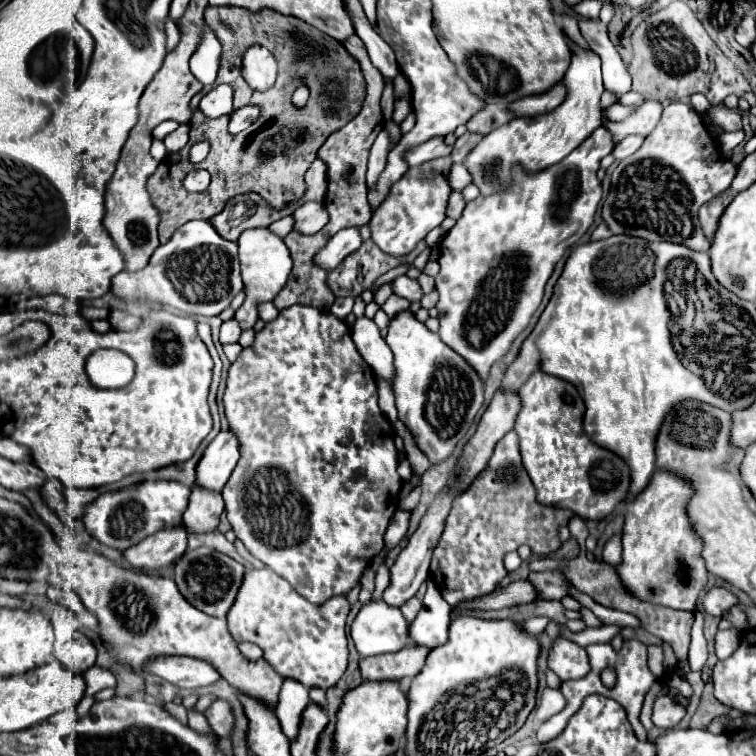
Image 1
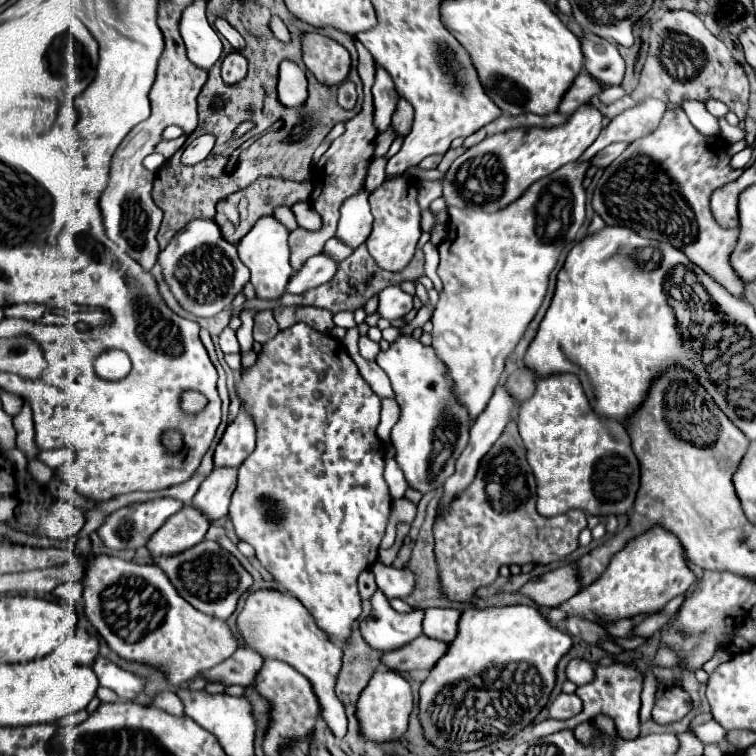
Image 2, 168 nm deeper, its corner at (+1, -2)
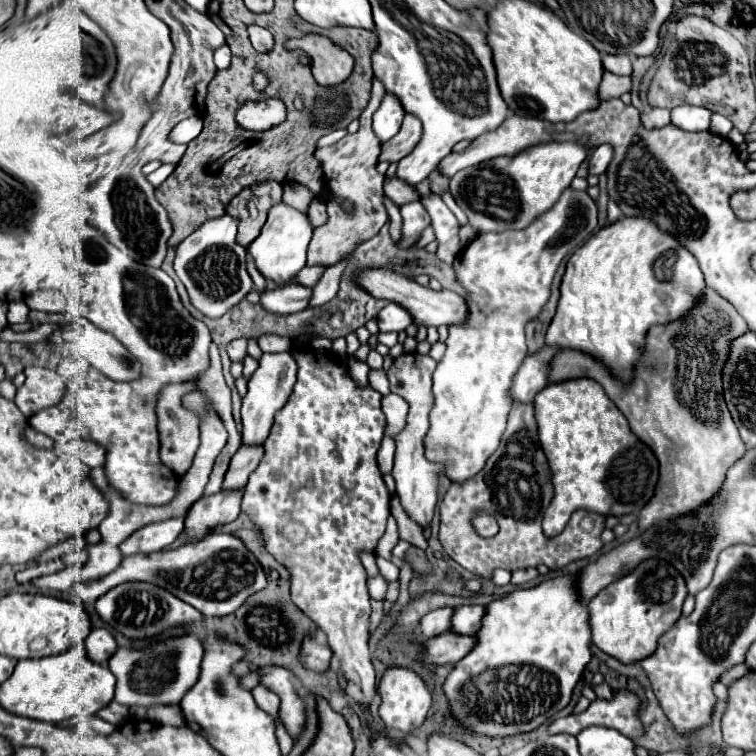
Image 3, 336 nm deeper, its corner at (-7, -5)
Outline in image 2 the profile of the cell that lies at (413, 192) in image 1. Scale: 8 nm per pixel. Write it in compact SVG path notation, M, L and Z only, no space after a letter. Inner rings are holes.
M397 176L397 178L385 180L369 196L375 222L373 222L373 232L365 244L367 244L373 260L377 262L377 266L381 266L383 270L401 272L401 268L405 268L411 262L415 248L417 248L417 242L423 234L417 192L411 190L411 186L413 186L413 180L409 180L407 176Z

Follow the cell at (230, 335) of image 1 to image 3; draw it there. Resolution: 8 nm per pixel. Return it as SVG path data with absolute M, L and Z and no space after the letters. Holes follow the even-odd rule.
M235 339L227 347L227 355L229 355L231 361L243 361L245 353L247 353L247 341L245 339Z

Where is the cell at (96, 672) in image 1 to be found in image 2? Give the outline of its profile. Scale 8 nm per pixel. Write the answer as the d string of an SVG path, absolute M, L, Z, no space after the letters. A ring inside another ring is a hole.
M105 658L95 660L93 672L97 674L97 680L101 686L115 690L119 694L119 698L123 698L123 700L133 700L145 684L139 676L121 670L119 666L115 666L113 662L109 662Z

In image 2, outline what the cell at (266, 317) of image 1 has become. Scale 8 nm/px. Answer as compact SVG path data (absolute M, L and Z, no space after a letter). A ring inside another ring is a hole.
M263 310L255 316L255 328L253 328L253 336L259 344L267 342L273 338L273 334L277 334L279 328L277 328L277 322L273 318L273 312L271 310Z

